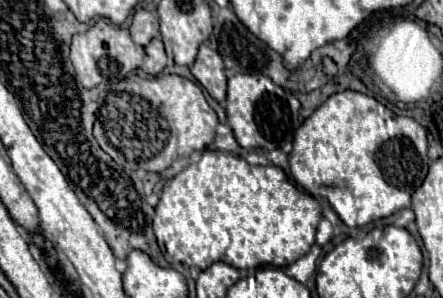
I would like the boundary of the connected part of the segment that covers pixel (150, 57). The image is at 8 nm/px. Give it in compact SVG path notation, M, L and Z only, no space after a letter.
M155 38L147 48L147 62L145 66L149 66L149 70L153 70L153 74L157 74L159 70L165 68L165 62L167 62L167 56L165 56L165 50L163 50L163 44L159 42L159 38Z

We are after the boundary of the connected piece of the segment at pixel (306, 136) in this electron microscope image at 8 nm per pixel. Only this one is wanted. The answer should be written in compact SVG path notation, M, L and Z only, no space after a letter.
M345 90L329 96L297 130L289 154L291 176L311 196L329 200L337 216L349 226L365 226L373 220L391 216L411 206L411 194L421 186L427 174L427 134L413 118L397 116L371 96Z

